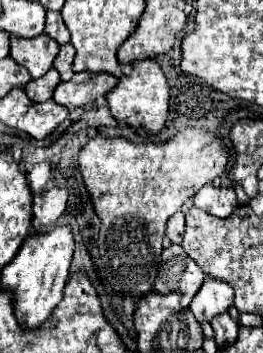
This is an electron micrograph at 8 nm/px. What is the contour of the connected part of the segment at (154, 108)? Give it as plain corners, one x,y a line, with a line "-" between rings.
151,58
137,60
133,64
133,72
129,76
123,76
119,84
107,94
107,102
117,122
125,122
131,130
143,128
149,136
157,136
165,128
169,112
169,86
161,66

